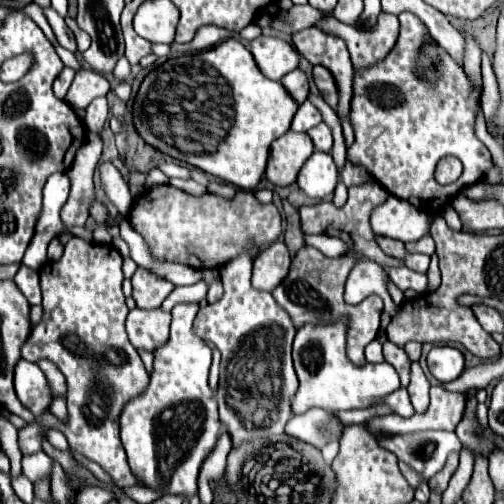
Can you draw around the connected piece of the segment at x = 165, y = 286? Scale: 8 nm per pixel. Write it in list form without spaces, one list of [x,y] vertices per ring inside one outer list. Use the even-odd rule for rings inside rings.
[[[137,268],[133,274],[133,298],[139,308],[159,308],[161,302],[171,294],[171,282]]]

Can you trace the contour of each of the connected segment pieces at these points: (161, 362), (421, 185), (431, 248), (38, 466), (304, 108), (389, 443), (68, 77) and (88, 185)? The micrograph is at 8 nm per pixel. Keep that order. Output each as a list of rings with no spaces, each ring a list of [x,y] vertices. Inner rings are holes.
[[[197,302],[177,304],[171,314],[171,336],[165,348],[159,348],[153,364],[149,388],[141,398],[131,400],[121,412],[121,442],[127,452],[129,468],[137,480],[161,496],[175,494],[183,498],[197,496],[197,478],[201,464],[213,452],[221,422],[217,402],[207,384],[211,368],[211,348],[193,336],[193,320],[199,312]]]
[[[399,14],[401,32],[395,48],[389,56],[375,64],[369,70],[355,74],[353,78],[353,104],[351,104],[351,124],[355,130],[355,144],[347,148],[349,160],[361,164],[373,174],[373,178],[393,196],[411,202],[421,208],[429,216],[441,216],[443,208],[469,184],[477,184],[491,170],[491,154],[485,144],[475,136],[475,118],[481,106],[481,88],[465,74],[463,66],[451,58],[447,50],[443,50],[437,42],[433,42],[427,26],[413,14]],[[421,56],[429,56],[435,60],[437,76],[435,80],[427,80],[419,76],[419,60]],[[443,156],[457,156],[463,162],[463,176],[449,186],[441,186],[435,180],[435,166]]]
[[[423,236],[421,240],[417,240],[417,242],[407,242],[405,244],[405,250],[409,252],[409,254],[415,254],[415,252],[425,252],[425,254],[433,254],[435,252],[435,242],[433,242],[433,238],[431,236]]]
[[[37,452],[33,456],[23,456],[23,474],[35,482],[41,476],[51,474],[51,458],[45,452]]]
[[[305,100],[305,102],[299,106],[299,110],[297,110],[295,118],[293,118],[291,130],[295,130],[295,132],[307,132],[307,130],[311,130],[313,126],[317,126],[319,122],[323,122],[321,112],[317,110],[317,106],[315,106],[311,100]]]
[[[429,430],[415,432],[413,436],[395,436],[381,438],[379,444],[391,450],[395,456],[405,456],[405,462],[421,472],[425,478],[431,478],[447,464],[451,452],[461,452],[455,432]]]
[[[63,68],[63,72],[57,76],[57,80],[55,80],[55,84],[53,84],[53,92],[55,92],[57,98],[65,98],[65,94],[67,94],[73,78],[75,78],[75,70]]]
[[[87,132],[87,142],[77,150],[75,162],[67,176],[71,178],[71,196],[61,210],[65,232],[73,226],[85,226],[89,218],[89,206],[93,200],[93,172],[101,156],[101,138]]]

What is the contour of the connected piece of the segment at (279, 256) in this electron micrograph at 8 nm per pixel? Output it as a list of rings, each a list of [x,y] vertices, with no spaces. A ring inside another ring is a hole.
[[[283,240],[273,242],[253,262],[253,286],[271,292],[289,272],[291,256]]]

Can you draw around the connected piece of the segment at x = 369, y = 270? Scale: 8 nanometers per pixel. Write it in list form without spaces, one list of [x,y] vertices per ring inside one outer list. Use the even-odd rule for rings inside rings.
[[[359,260],[347,278],[345,302],[359,304],[367,296],[377,294],[383,298],[384,310],[393,318],[399,311],[399,306],[391,302],[387,282],[389,282],[389,274],[379,264],[371,260]]]

